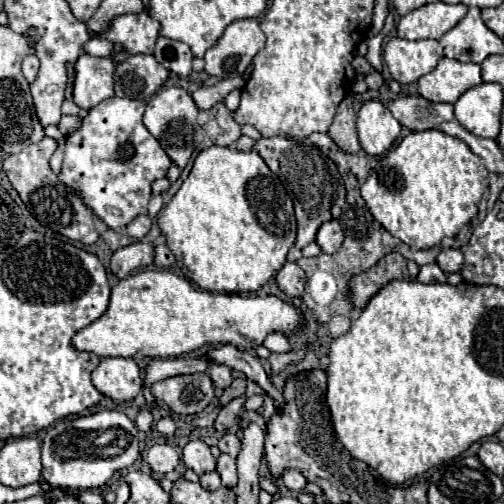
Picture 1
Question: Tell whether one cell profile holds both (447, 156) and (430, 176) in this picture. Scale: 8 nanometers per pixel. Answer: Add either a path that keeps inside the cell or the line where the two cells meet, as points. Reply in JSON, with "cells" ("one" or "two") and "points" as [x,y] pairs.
{"cells":"one","points":[[443,165]]}

